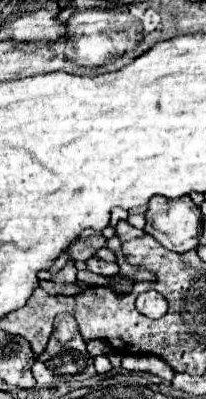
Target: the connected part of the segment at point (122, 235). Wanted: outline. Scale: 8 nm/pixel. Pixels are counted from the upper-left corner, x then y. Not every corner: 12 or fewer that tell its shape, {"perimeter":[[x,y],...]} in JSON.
{"perimeter":[[127,220],[115,226],[121,242],[143,236],[145,232],[133,228]]}

